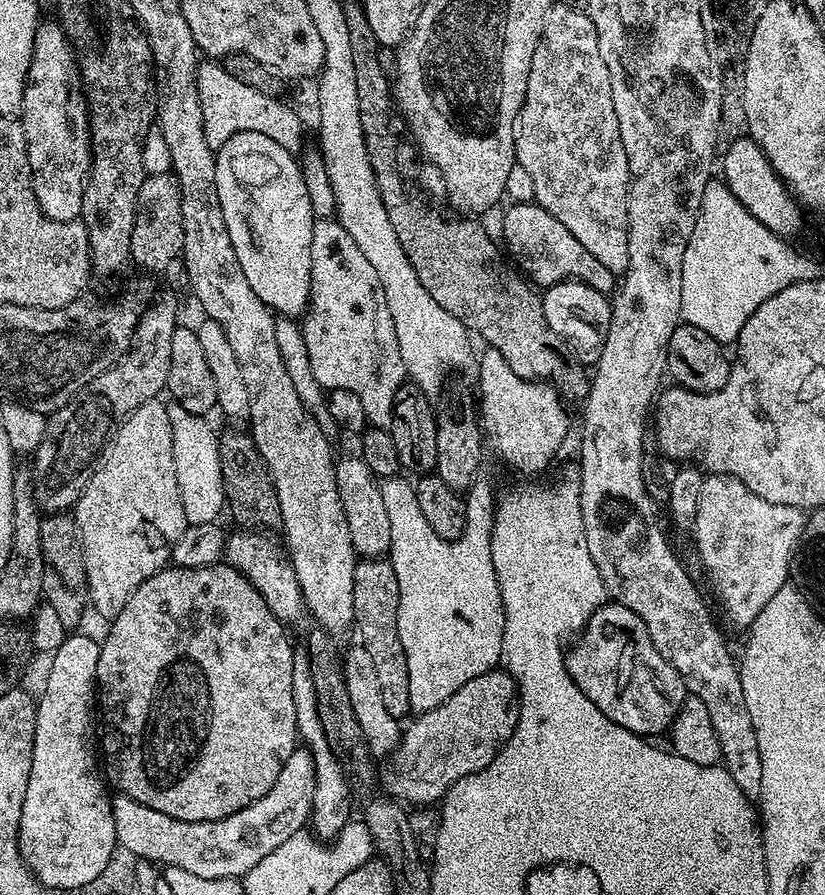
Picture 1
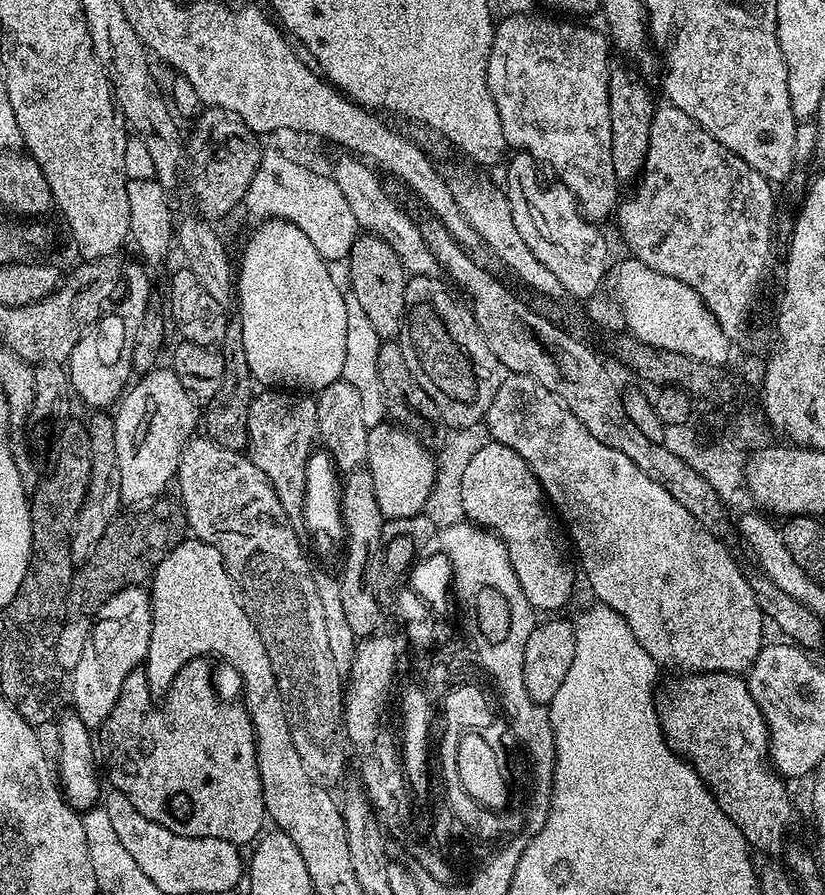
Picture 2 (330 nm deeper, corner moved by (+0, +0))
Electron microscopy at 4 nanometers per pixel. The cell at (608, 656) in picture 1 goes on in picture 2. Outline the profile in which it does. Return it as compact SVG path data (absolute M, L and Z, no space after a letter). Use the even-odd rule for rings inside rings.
M697 672L691 678L680 678L676 685L668 692L665 700L661 699L658 704L660 714L660 725L664 731L664 736L668 740L668 745L672 747L682 759L688 761L688 765L696 771L698 778L702 778L702 782L710 790L710 794L718 802L718 806L722 806L722 814L726 814L726 818L730 818L730 822L734 822L734 826L738 826L738 830L742 830L742 834L746 838L749 849L760 852L776 852L779 853L785 847L786 839L784 835L788 832L788 827L792 824L792 800L788 797L789 785L786 783L785 777L781 776L775 768L769 766L769 750L768 750L768 723L766 722L762 710L758 706L758 702L754 702L754 698L748 689L747 679L743 675L733 674L730 672Z

